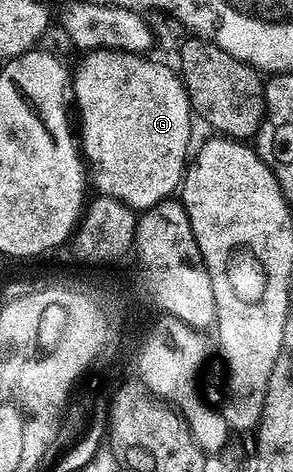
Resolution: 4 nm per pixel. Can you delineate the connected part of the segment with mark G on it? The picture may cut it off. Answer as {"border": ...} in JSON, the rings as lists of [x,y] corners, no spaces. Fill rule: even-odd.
{"border":[[[99,48],[93,51],[86,51],[81,57],[83,57],[81,65],[78,66],[77,72],[75,68],[75,71],[72,73],[72,99],[75,101],[75,106],[77,104],[78,114],[81,115],[79,148],[83,153],[84,159],[88,161],[87,168],[91,173],[92,187],[102,196],[119,198],[128,208],[134,210],[153,208],[160,200],[170,199],[181,187],[181,177],[185,174],[187,157],[190,155],[189,139],[193,136],[193,124],[195,125],[193,107],[189,104],[189,95],[185,92],[185,83],[181,81],[180,75],[174,69],[172,72],[167,65],[160,64],[157,60],[147,60],[151,58],[115,49]]]}

